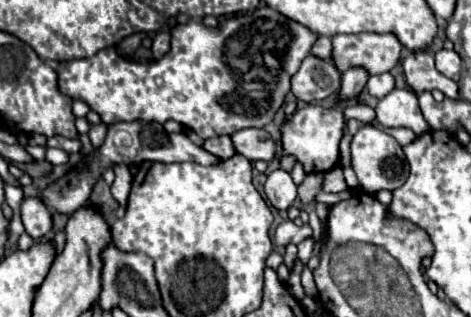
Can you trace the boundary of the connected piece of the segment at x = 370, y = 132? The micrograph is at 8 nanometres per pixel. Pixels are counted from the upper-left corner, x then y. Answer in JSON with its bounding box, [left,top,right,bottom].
[350,124,408,194]

